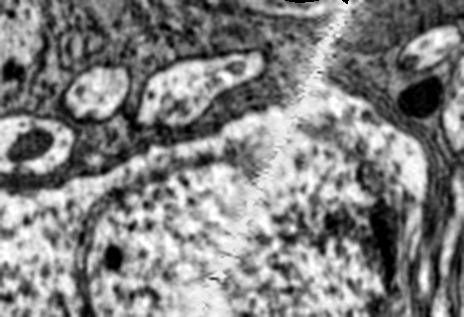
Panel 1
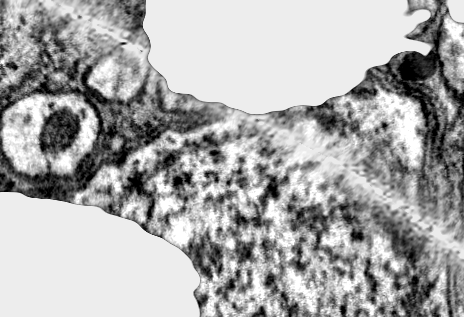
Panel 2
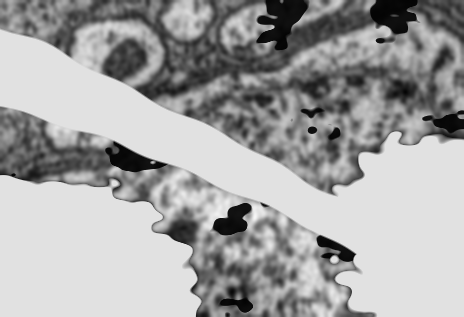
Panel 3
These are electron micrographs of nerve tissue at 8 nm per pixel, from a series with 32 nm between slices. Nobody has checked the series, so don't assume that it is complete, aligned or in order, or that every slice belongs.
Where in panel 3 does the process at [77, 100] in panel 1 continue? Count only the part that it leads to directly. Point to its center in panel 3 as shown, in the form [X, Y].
[184, 21]

